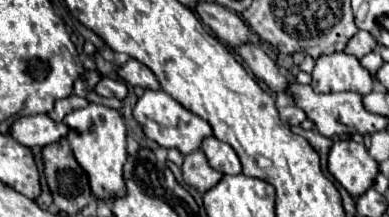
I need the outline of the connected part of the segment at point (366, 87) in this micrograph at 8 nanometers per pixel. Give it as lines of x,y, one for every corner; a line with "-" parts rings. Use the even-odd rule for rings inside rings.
345,52
319,56
315,60
311,76
311,88
317,92
355,90
361,94
369,94
373,90
373,76
361,66
359,58

